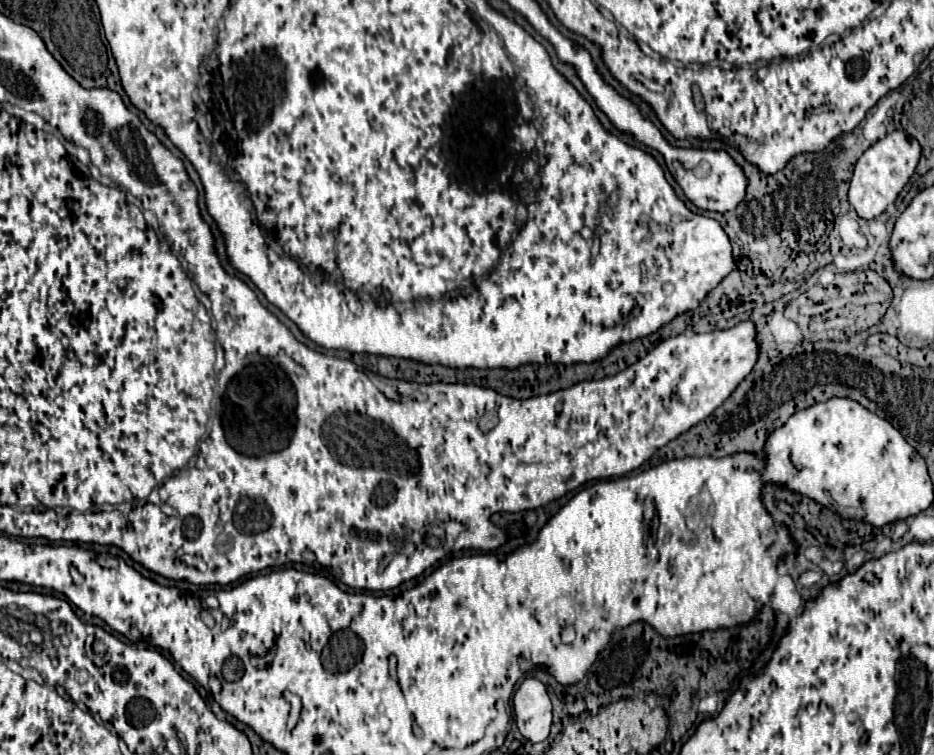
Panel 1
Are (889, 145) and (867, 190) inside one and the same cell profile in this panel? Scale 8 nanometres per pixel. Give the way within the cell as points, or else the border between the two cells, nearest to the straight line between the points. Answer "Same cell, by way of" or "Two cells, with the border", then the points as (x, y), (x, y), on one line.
Same cell, by way of (874, 185)

